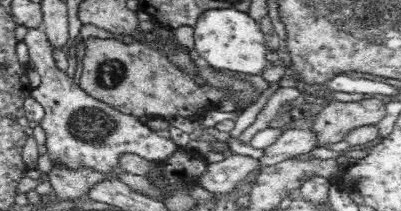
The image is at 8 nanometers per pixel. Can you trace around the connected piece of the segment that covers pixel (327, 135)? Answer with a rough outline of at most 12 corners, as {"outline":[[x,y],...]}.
{"outline":[[375,97],[323,104],[315,147],[342,140],[359,125],[378,124],[385,103]]}

